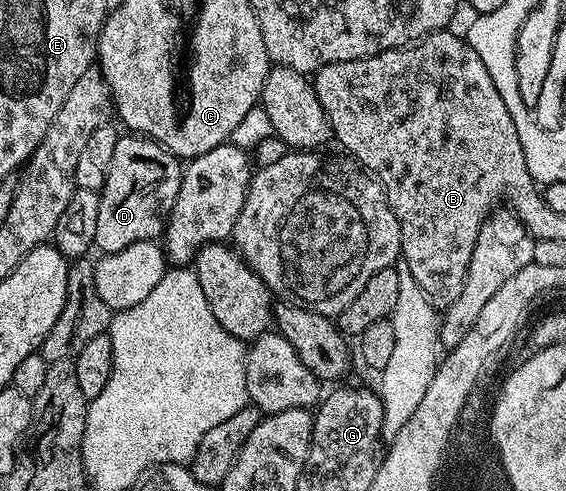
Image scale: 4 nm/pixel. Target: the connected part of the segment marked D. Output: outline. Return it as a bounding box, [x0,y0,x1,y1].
[95,133,183,253]

